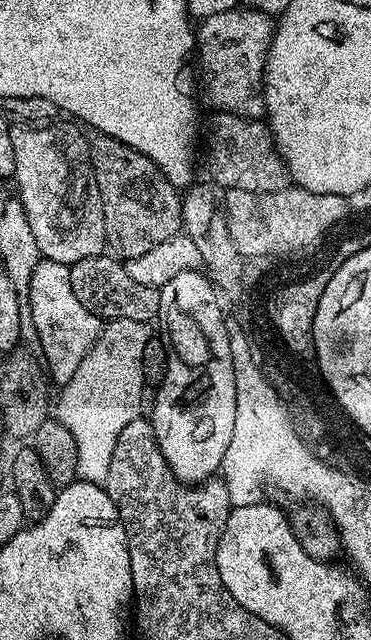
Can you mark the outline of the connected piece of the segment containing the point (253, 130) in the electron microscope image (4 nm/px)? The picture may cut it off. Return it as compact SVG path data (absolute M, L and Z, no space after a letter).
M219 113L210 127L210 133L204 139L206 141L206 167L210 174L209 178L218 188L229 190L252 191L253 193L271 193L285 189L289 186L289 173L286 164L274 147L274 139L270 134L269 126L258 119L244 118L231 113Z

